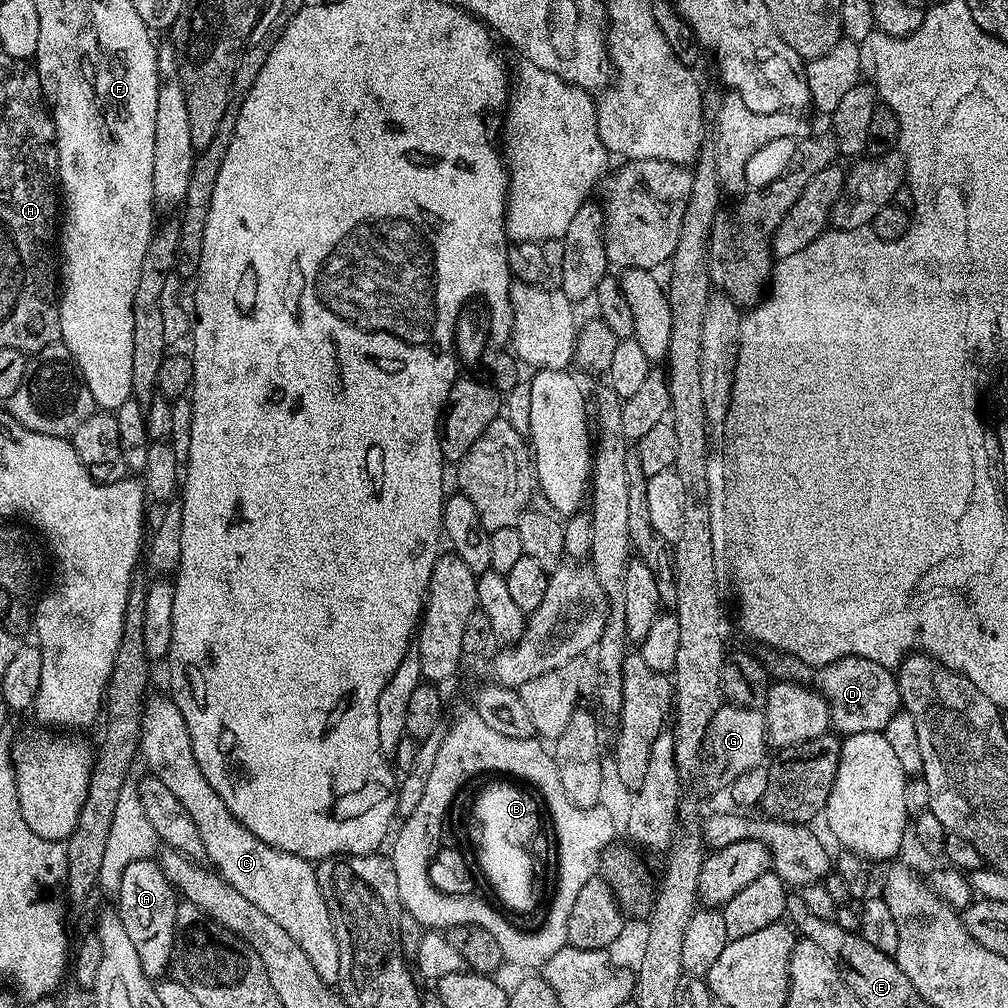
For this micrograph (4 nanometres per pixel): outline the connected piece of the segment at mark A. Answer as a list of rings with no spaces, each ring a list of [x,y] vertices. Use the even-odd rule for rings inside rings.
[[[149,858],[130,862],[130,866],[122,870],[119,900],[120,921],[122,926],[126,926],[126,935],[134,942],[134,950],[138,950],[142,970],[153,978],[163,977],[169,971],[172,962],[172,947],[176,941],[176,906],[178,903],[176,889],[162,874],[159,863]]]

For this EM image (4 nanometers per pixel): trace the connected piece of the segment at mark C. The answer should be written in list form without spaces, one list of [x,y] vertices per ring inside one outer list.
[[[167,695],[154,696],[145,703],[140,722],[138,752],[148,763],[147,771],[168,787],[182,806],[186,806],[194,826],[198,826],[198,834],[202,834],[207,863],[230,886],[234,886],[242,898],[254,902],[262,914],[274,918],[274,922],[278,922],[278,926],[282,926],[282,930],[286,930],[286,934],[302,946],[322,982],[330,986],[339,985],[338,938],[324,900],[324,889],[316,877],[316,864],[262,842],[250,834],[240,820],[235,820],[230,810],[226,810],[226,802],[214,794],[214,786],[206,782],[206,774],[202,774],[198,758],[194,758],[194,746],[190,742],[186,718],[182,718],[182,710],[178,710]]]

